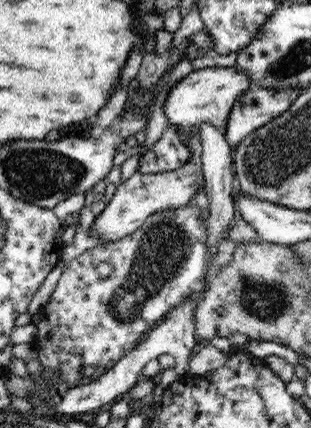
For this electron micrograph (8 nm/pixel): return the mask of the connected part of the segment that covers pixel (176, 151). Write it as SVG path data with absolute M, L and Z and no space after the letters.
M169 124L162 138L140 156L136 172L168 173L188 164L192 151L188 150L180 139L179 129Z

